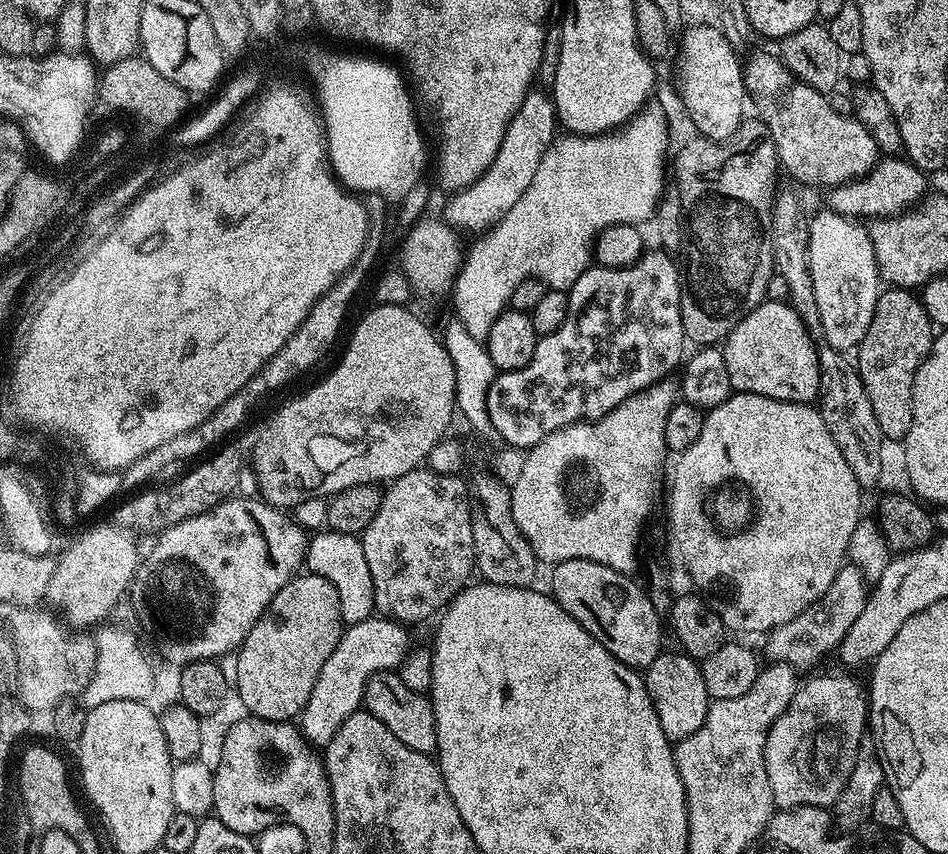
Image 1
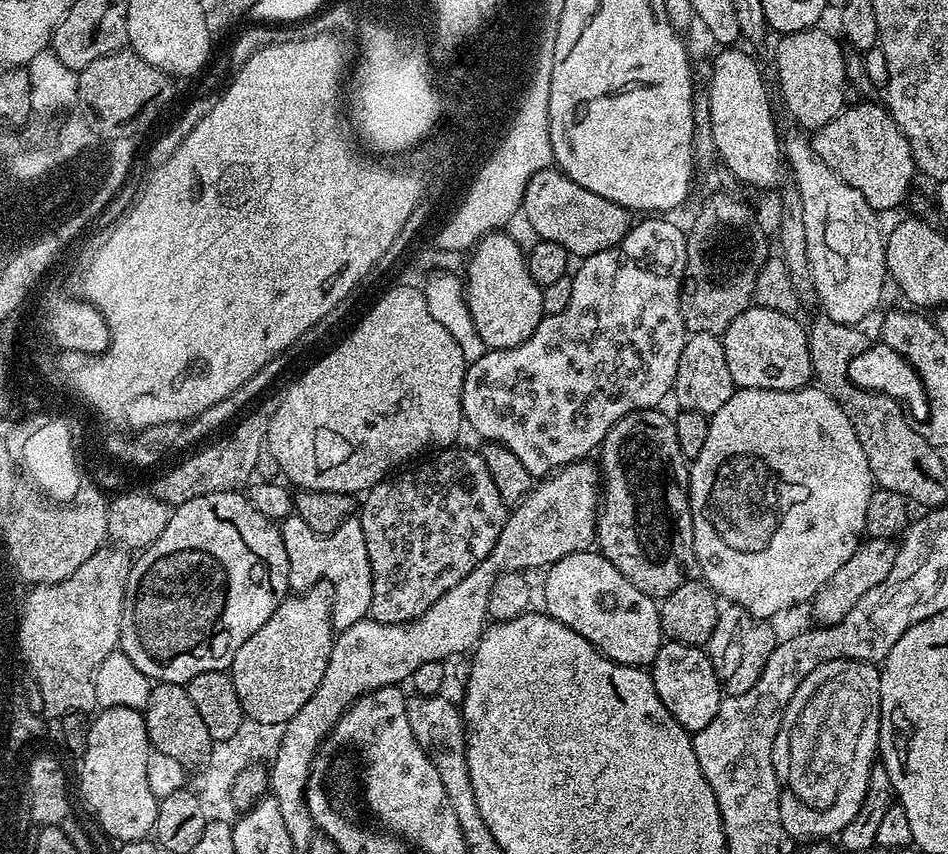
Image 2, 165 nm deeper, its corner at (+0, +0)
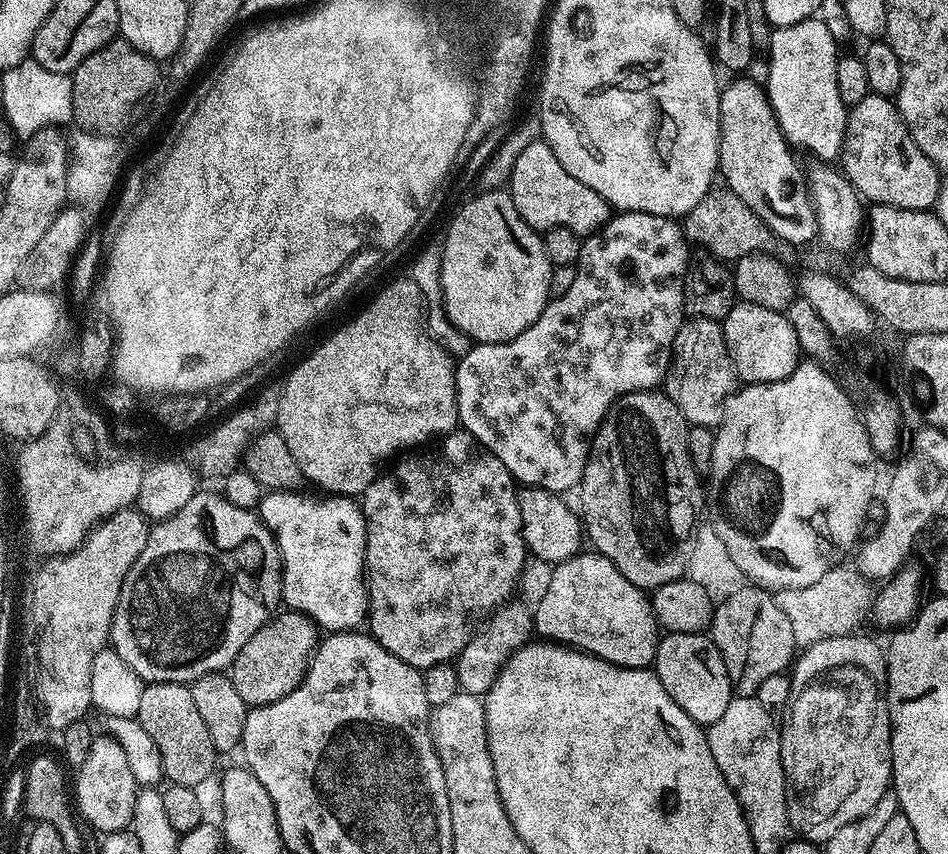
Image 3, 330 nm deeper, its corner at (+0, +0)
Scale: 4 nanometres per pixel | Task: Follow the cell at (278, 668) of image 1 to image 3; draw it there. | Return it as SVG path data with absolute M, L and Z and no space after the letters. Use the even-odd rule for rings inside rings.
M291 610L273 615L232 659L230 675L234 690L238 690L242 702L253 708L261 708L278 702L278 698L286 698L290 690L304 681L304 676L308 673L308 662L316 651L317 643L318 629L307 616Z

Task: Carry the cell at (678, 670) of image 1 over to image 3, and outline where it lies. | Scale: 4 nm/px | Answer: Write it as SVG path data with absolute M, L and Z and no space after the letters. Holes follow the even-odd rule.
M699 632L661 635L656 648L654 671L662 686L666 686L666 694L670 694L670 698L674 698L674 702L678 702L678 706L682 706L682 710L686 710L686 714L690 714L690 718L701 726L718 722L734 698L730 674L726 674L726 662L722 662L718 646Z

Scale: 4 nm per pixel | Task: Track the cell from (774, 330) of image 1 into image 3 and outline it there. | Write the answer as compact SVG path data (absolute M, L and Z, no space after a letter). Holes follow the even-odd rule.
M736 302L724 316L722 327L726 350L730 354L732 365L736 367L737 377L744 384L769 384L784 380L801 362L798 334L794 334L794 326L790 326L784 312Z

